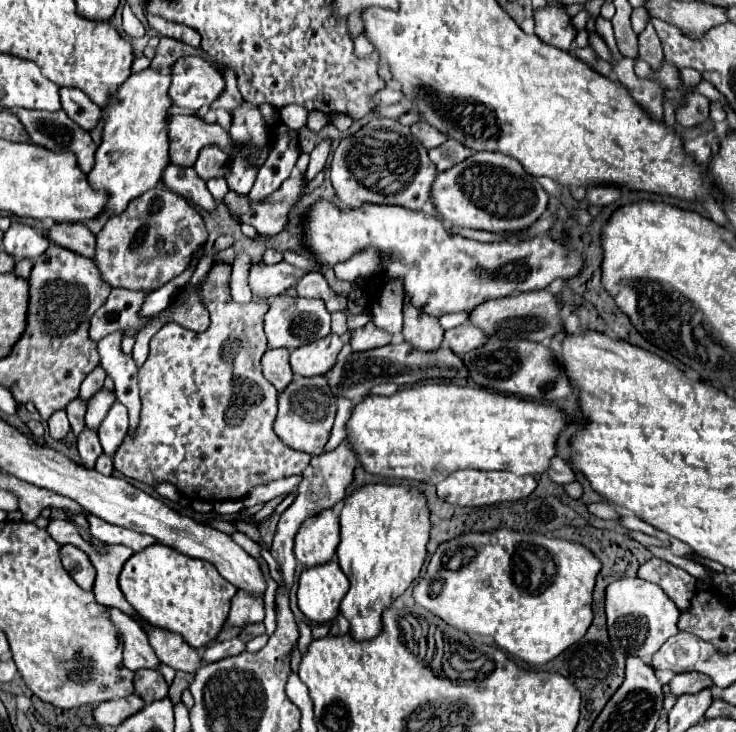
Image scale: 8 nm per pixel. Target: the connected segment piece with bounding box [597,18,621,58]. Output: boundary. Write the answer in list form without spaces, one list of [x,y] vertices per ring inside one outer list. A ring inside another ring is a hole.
[[[597,18],[597,34],[607,42],[609,50],[613,52],[613,56],[615,56],[615,58],[621,58],[621,56],[619,56],[619,50],[617,50],[617,44],[615,44],[615,38],[613,38],[613,28],[611,28],[611,22],[609,22],[609,20]]]

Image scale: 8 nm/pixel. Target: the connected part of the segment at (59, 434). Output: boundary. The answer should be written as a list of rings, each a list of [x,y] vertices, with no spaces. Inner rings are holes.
[[[59,410],[49,418],[49,434],[55,440],[63,440],[67,436],[67,432],[69,432],[67,414],[65,414],[65,410]]]

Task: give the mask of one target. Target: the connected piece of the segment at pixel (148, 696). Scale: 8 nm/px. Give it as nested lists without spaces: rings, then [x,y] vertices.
[[[139,670],[135,674],[135,694],[145,700],[145,704],[163,700],[167,696],[169,686],[165,684],[163,676],[155,670]]]

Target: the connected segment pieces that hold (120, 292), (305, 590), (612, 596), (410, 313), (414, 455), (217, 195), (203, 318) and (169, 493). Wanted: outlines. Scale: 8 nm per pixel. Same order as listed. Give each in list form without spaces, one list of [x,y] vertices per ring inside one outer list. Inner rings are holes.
[[[113,288],[107,302],[93,314],[89,336],[101,340],[115,330],[141,330],[149,320],[139,318],[139,308],[145,300],[143,292],[129,292],[123,288]]]
[[[337,562],[305,568],[299,578],[297,600],[301,612],[317,624],[337,618],[339,604],[349,590],[349,580]]]
[[[621,578],[607,586],[605,598],[605,612],[607,612],[607,630],[613,648],[621,650],[627,656],[641,656],[651,658],[661,644],[677,634],[677,620],[679,610],[675,602],[663,592],[661,586],[653,582],[645,582],[641,578]]]
[[[413,304],[403,306],[403,338],[417,350],[437,350],[443,342],[443,328],[433,316],[413,308]]]
[[[415,384],[397,390],[393,396],[367,396],[357,404],[347,422],[347,438],[351,440],[363,468],[371,474],[397,480],[419,480],[439,484],[453,470],[507,470],[517,476],[545,474],[549,460],[557,454],[557,438],[569,416],[549,404],[499,394],[485,388],[453,386],[453,384]]]
[[[211,178],[211,180],[207,180],[207,190],[211,192],[211,196],[213,196],[217,202],[221,202],[221,200],[225,198],[225,194],[229,192],[225,178]]]
[[[197,284],[193,290],[189,290],[189,296],[187,296],[187,302],[185,304],[171,304],[167,310],[163,310],[159,316],[165,320],[165,322],[177,322],[181,324],[183,328],[189,328],[193,332],[205,332],[205,328],[209,328],[209,312],[207,308],[201,304],[201,298],[199,298],[199,290],[201,290],[201,284]]]
[[[163,482],[163,484],[157,486],[157,494],[163,496],[163,498],[167,498],[167,500],[173,500],[173,502],[179,500],[179,492],[177,492],[177,488],[175,488],[173,484],[167,484],[167,482]]]

